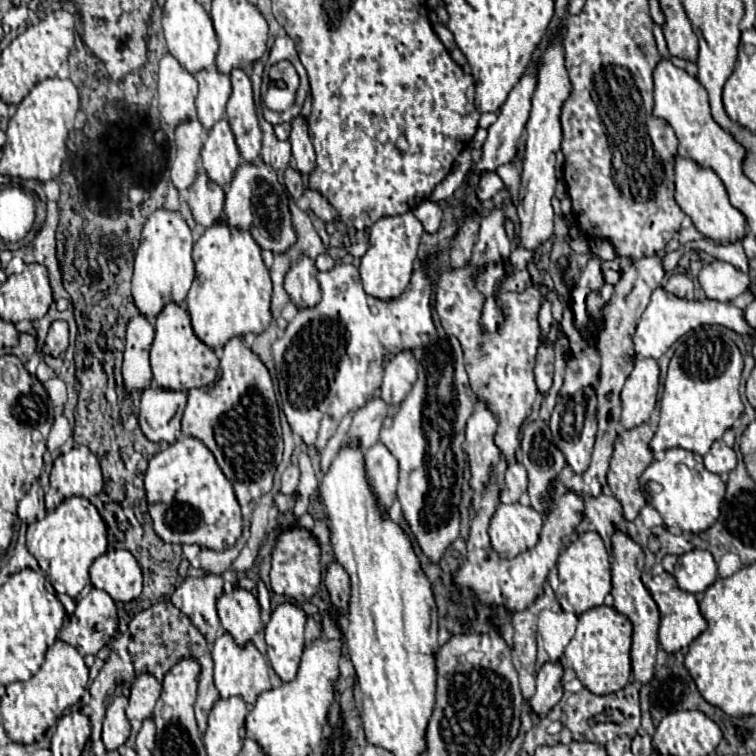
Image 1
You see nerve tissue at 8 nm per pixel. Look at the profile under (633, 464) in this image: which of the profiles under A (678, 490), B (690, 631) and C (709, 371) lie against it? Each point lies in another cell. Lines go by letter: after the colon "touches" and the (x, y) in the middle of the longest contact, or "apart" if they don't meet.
A: touches (639, 481)
B: apart
C: touches (651, 439)

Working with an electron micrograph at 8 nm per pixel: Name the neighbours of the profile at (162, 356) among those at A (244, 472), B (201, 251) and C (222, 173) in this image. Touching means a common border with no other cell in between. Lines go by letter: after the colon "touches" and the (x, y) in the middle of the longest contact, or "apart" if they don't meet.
A: touches (213, 380)
B: touches (195, 332)
C: apart

